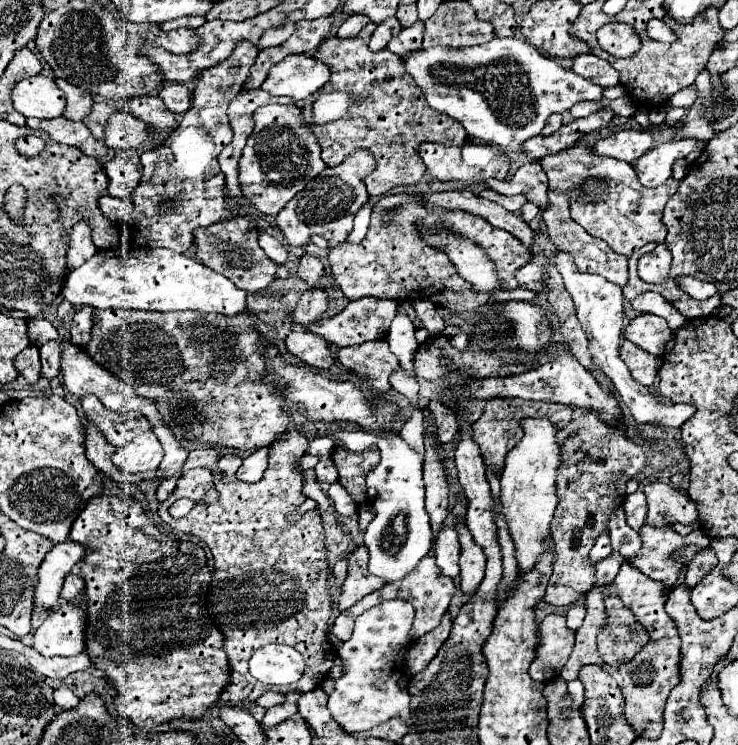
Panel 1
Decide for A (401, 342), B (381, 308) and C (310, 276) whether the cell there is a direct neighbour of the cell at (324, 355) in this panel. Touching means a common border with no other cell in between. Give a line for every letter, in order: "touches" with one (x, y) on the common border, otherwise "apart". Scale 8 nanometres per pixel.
A: apart
B: touches (321, 337)
C: apart

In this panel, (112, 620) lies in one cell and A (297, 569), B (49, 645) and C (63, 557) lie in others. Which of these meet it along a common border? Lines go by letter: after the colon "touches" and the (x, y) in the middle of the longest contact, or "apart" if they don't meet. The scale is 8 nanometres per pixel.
A: touches (219, 630)
B: touches (84, 627)
C: touches (79, 544)

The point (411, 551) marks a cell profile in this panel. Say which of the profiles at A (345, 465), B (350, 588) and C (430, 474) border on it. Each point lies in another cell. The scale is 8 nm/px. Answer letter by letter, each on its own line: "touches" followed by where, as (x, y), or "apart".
A: touches (365, 475)
B: touches (368, 568)
C: touches (424, 500)

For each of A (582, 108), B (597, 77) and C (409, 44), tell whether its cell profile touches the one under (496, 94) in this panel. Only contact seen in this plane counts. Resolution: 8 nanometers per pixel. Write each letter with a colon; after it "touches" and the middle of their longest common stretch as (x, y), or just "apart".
A: touches (583, 101)
B: touches (585, 77)
C: touches (411, 51)

